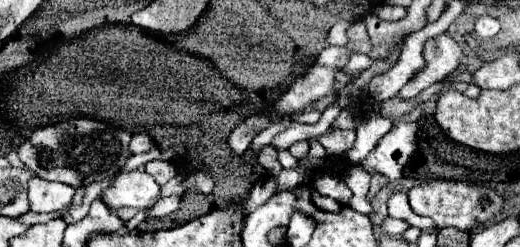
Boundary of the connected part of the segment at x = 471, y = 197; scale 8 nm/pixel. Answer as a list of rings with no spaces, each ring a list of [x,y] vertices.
[[[432,180],[416,188],[410,188],[408,200],[416,214],[432,218],[438,228],[454,226],[458,230],[472,230],[472,228],[486,226],[502,212],[502,204],[504,204],[502,196],[494,190],[480,188],[466,182],[448,182],[448,180]]]

